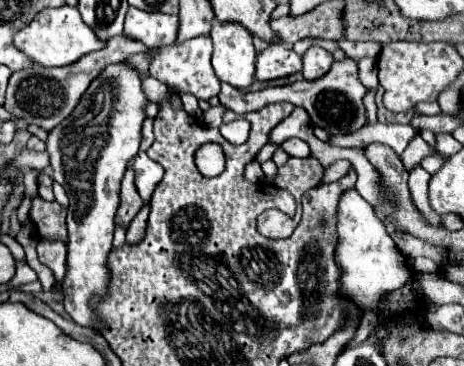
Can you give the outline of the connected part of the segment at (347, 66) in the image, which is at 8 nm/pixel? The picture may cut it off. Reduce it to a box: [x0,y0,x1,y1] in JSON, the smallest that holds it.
[219,57,367,135]

